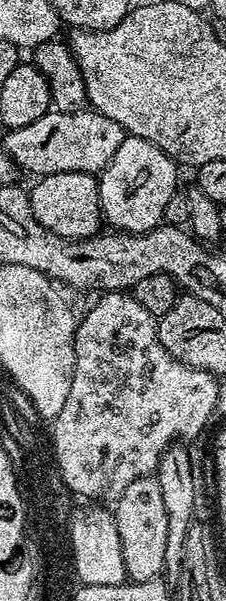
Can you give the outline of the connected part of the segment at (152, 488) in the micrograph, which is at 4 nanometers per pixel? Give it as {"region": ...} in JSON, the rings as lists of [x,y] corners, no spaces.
{"region":[[[156,476],[135,479],[135,483],[131,483],[131,487],[127,487],[127,491],[117,498],[112,512],[118,525],[124,576],[130,582],[160,578],[167,551],[167,507],[163,507],[163,494],[159,491]]]}

